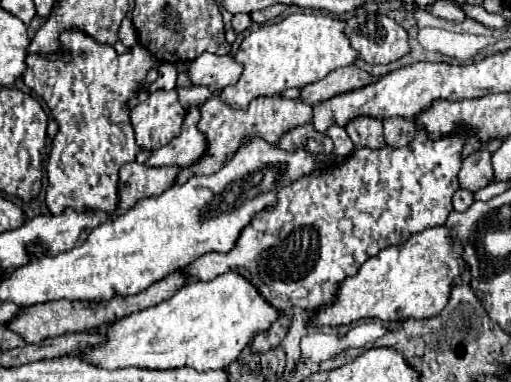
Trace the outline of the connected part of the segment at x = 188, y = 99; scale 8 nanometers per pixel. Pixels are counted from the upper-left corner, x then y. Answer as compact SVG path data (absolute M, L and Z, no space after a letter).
M184 86L184 88L176 88L182 106L188 110L190 106L200 106L206 98L213 96L211 91L204 86Z

